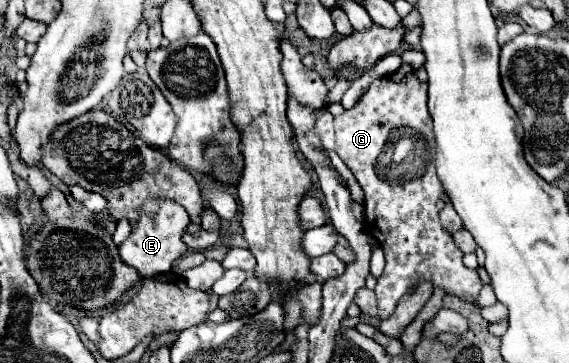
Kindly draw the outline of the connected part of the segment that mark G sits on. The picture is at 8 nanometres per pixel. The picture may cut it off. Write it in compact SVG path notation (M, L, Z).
M402 64L394 74L374 80L350 110L334 118L334 150L366 194L364 228L378 240L386 256L386 268L374 288L382 320L420 280L472 304L482 288L478 272L462 264L464 254L438 220L436 204L444 196L444 186L436 176L436 142L426 98L426 82L420 82L408 64Z

